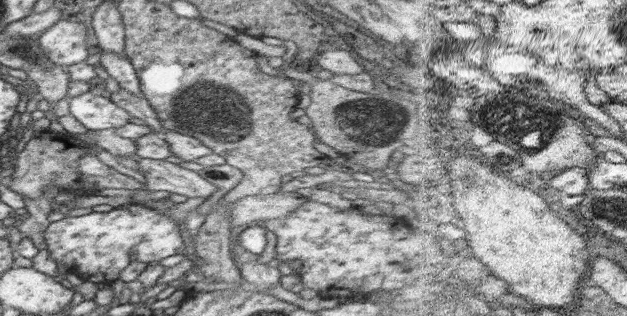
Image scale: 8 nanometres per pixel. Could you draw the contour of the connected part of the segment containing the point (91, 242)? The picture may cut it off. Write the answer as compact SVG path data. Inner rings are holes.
M129 204L109 213L69 215L51 223L44 237L46 249L57 264L71 264L72 271L96 284L119 285L121 271L135 261L153 264L184 253L183 237L175 219L140 204Z

